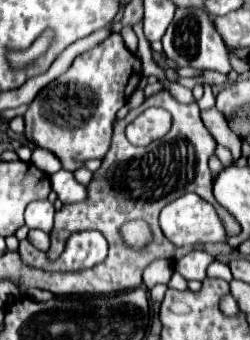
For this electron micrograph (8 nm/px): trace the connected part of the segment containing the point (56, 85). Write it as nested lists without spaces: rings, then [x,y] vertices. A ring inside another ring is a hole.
[[[114,32],[108,40],[76,56],[72,66],[38,92],[24,114],[26,138],[58,156],[64,170],[78,170],[86,160],[104,158],[112,140],[112,120],[128,102],[142,78],[140,58],[134,56],[122,36]]]

